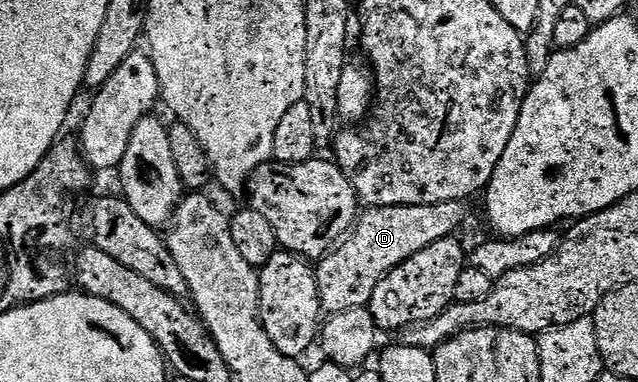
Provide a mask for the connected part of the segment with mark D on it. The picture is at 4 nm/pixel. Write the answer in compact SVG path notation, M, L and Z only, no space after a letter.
M463 201L432 203L425 206L388 206L387 208L366 208L359 215L348 235L337 246L330 249L314 268L316 286L320 292L323 313L329 314L340 310L365 308L369 305L376 286L393 268L400 266L412 255L426 249L432 242L454 236L466 218L467 205Z

